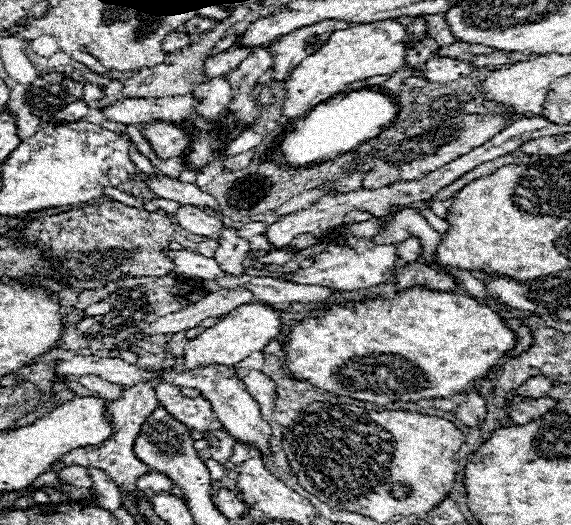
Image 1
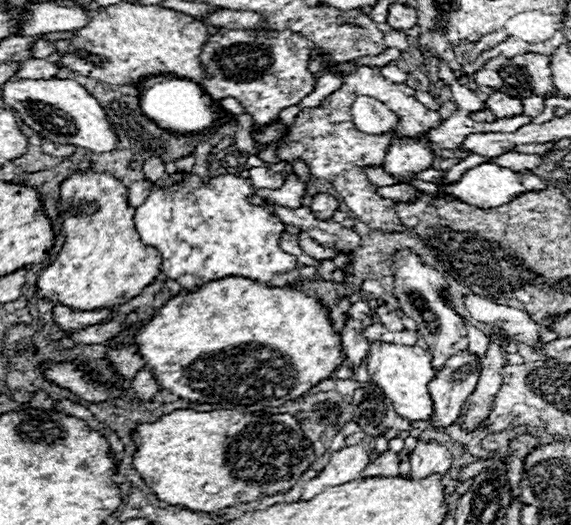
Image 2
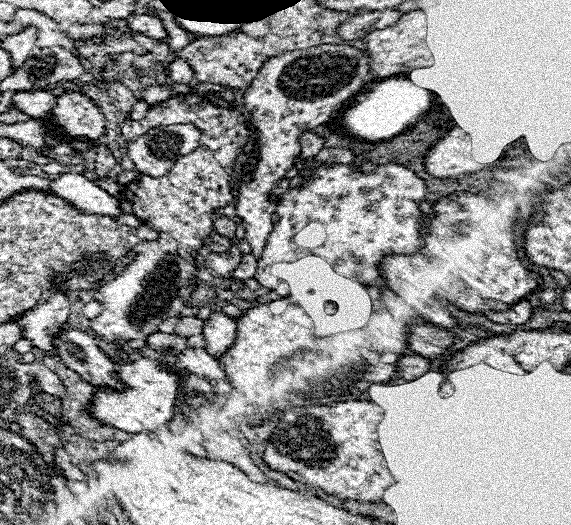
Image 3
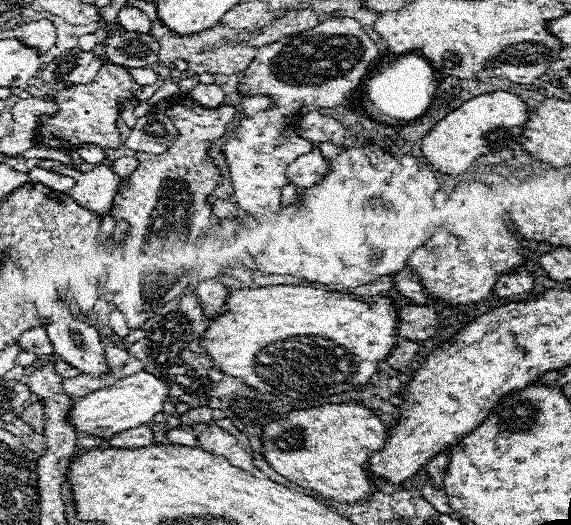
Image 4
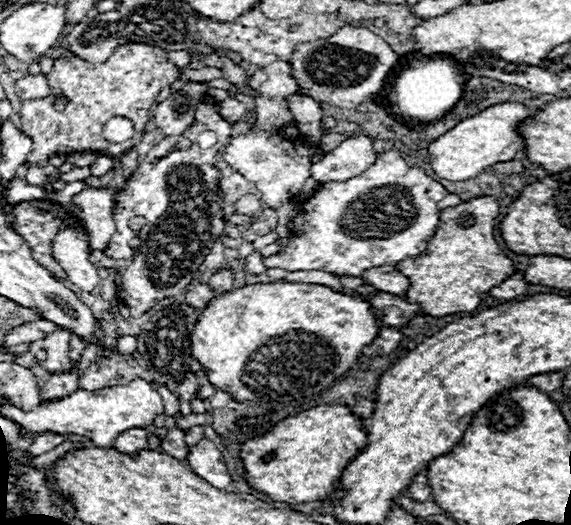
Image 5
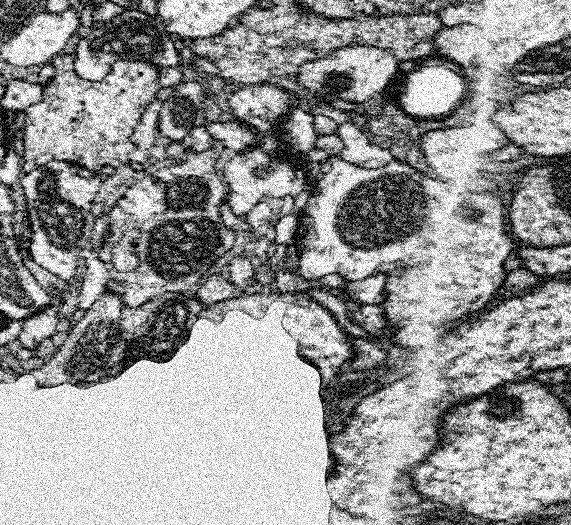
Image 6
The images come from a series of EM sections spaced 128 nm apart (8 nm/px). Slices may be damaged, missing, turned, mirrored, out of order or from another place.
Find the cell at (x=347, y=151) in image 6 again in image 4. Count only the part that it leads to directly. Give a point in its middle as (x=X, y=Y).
(x=307, y=173)

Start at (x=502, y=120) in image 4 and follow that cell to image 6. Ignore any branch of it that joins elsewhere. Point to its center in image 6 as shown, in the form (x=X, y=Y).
(x=458, y=154)

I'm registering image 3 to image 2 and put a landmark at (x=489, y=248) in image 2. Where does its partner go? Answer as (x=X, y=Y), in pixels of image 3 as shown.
(x=77, y=253)

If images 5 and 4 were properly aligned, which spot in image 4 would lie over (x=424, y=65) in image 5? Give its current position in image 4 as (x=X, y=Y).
(x=407, y=57)

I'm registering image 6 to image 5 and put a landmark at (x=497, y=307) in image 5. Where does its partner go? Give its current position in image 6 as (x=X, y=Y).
(x=501, y=305)

